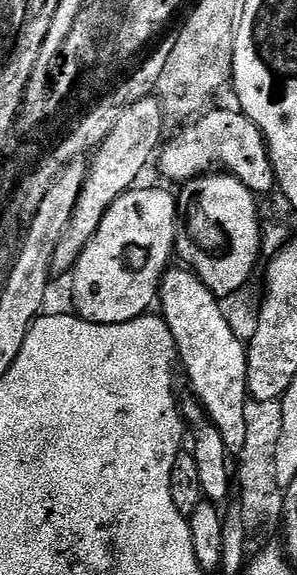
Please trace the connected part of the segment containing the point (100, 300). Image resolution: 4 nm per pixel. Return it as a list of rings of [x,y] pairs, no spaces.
[[[134,186],[124,192],[103,214],[99,230],[87,242],[83,254],[79,254],[77,264],[72,270],[73,308],[87,322],[96,324],[122,324],[146,315],[154,307],[161,290],[161,275],[170,267],[175,256],[177,242],[177,198],[165,188],[141,188]]]

